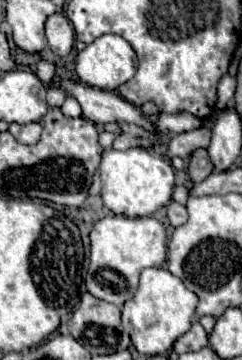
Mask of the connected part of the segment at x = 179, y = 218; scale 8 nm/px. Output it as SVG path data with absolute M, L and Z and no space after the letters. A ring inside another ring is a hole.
M172 202L168 206L168 218L170 218L170 224L172 226L182 226L186 220L188 220L188 212L186 212L186 206L178 204L178 202Z

